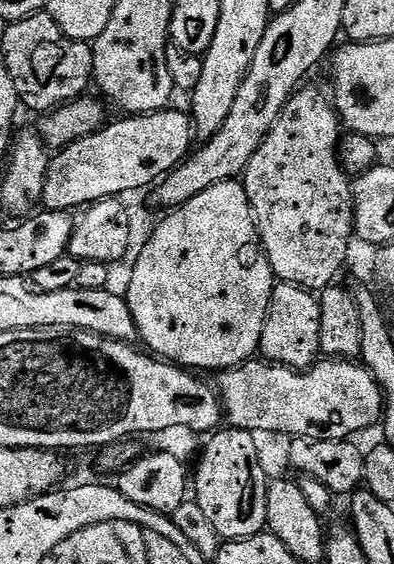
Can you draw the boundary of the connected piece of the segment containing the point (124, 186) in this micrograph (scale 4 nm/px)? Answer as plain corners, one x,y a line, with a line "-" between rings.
167,109
165,111
153,111
150,115
131,115
129,117
118,117
118,119
113,123
113,121
107,122
102,128
96,133
92,133
88,137
84,137
80,141
68,144
67,147
61,148
51,158
50,168
48,169
48,177
44,181
44,193
42,194
41,206
47,211
68,211
73,212
74,207
77,209
85,208
87,205
92,203
98,203
101,199
113,199
115,197
125,196
125,191
142,191
147,187
147,189
153,188
155,184
159,182
163,177
170,174
187,155
191,154
192,146
190,147
190,141
195,140
194,125
191,116
187,114
185,110
174,111
175,109

